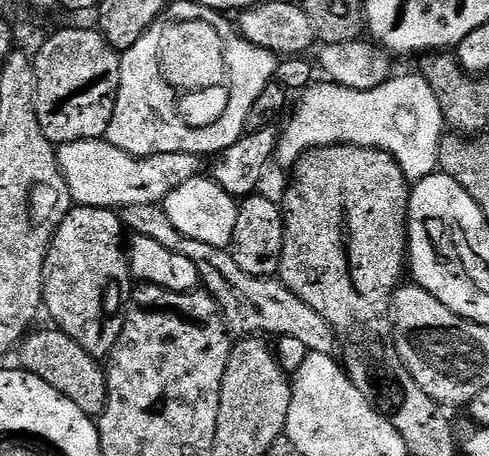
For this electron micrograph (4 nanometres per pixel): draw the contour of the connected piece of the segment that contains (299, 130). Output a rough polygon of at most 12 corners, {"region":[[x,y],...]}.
{"region":[[422,74],[309,85],[274,158],[379,148],[408,182],[438,170],[443,109]]}

